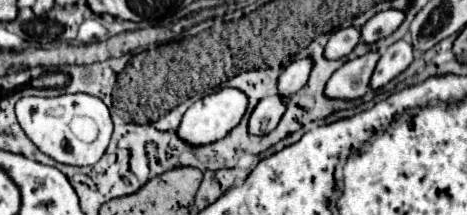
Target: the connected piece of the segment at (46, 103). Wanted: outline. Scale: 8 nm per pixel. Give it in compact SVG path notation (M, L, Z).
M60 94L56 98L20 98L16 102L16 118L26 136L40 152L62 164L92 166L108 148L112 136L112 120L108 106L90 94Z

